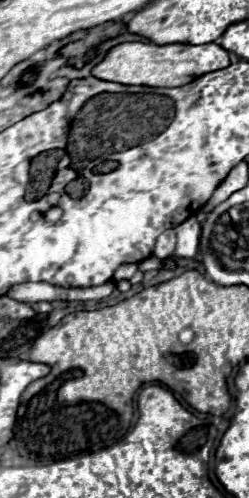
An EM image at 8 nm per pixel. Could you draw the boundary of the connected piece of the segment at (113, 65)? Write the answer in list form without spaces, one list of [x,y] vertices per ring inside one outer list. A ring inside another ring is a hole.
[[[120,43],[112,47],[104,61],[92,69],[92,75],[104,81],[116,81],[124,85],[148,85],[148,87],[182,87],[192,79],[198,79],[206,73],[226,69],[230,65],[230,55],[218,43],[206,45],[188,45],[188,43],[172,43],[172,45],[154,45],[154,43]]]

